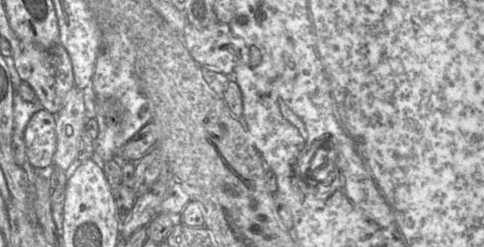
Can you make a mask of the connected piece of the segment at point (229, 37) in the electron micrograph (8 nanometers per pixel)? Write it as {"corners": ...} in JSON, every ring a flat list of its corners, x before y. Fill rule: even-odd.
{"corners":[[217,22,204,29,188,23,183,40,193,58,201,65,214,71,232,76,233,61,240,57,240,39,230,24]]}

